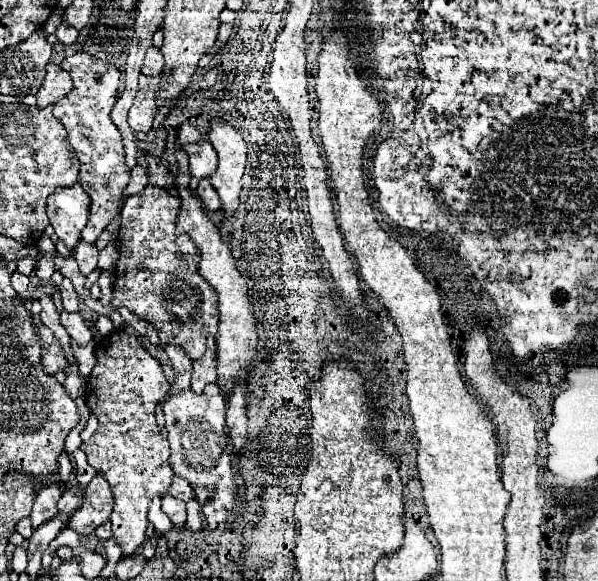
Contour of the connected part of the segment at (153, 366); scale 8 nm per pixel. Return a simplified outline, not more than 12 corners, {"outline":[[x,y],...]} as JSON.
{"outline":[[115,330],[95,350],[81,444],[111,484],[129,556],[175,478],[155,406],[161,364]]}

